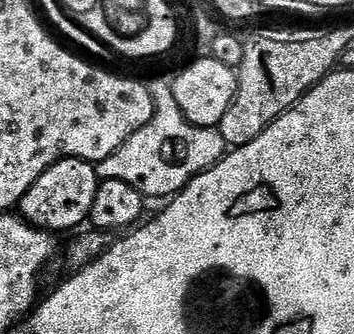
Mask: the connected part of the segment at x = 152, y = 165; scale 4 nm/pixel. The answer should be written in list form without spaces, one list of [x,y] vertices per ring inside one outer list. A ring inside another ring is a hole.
[[[167,81],[149,82],[150,94],[154,100],[154,117],[132,139],[128,139],[108,159],[97,162],[96,168],[102,181],[108,179],[124,179],[124,183],[132,183],[147,199],[153,197],[173,198],[181,193],[182,188],[193,179],[199,177],[206,169],[221,161],[228,152],[224,135],[217,127],[209,129],[193,125],[180,111],[180,103],[176,103],[173,84]]]

